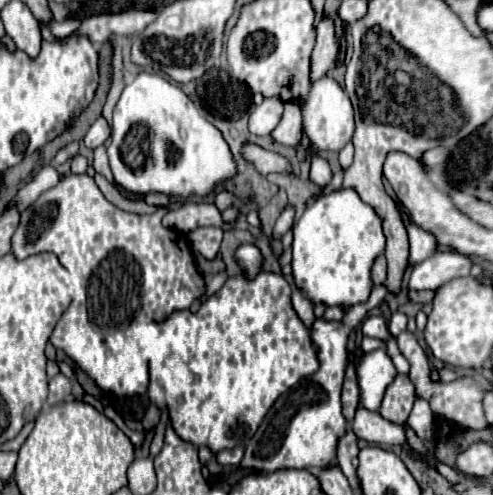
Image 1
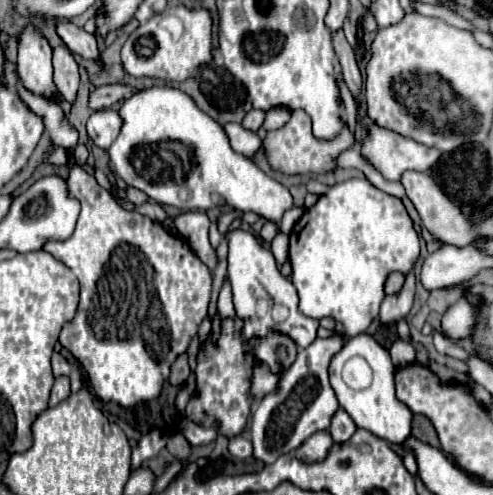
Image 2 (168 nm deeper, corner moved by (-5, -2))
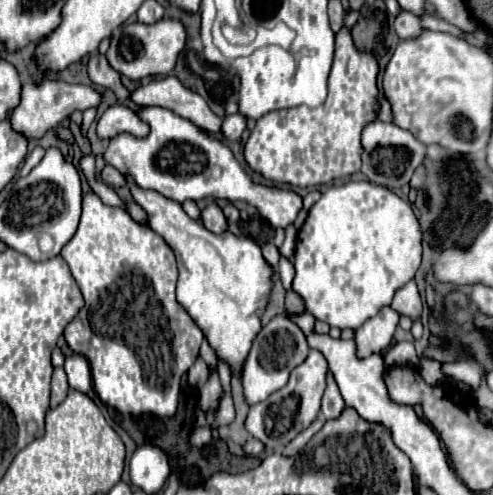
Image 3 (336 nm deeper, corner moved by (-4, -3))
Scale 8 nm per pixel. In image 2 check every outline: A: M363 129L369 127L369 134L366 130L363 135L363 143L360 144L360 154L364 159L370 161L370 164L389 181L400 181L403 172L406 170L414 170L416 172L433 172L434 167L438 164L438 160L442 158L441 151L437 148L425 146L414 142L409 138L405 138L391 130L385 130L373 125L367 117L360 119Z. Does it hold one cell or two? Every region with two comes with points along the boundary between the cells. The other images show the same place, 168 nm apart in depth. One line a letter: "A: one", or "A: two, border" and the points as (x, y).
A: one

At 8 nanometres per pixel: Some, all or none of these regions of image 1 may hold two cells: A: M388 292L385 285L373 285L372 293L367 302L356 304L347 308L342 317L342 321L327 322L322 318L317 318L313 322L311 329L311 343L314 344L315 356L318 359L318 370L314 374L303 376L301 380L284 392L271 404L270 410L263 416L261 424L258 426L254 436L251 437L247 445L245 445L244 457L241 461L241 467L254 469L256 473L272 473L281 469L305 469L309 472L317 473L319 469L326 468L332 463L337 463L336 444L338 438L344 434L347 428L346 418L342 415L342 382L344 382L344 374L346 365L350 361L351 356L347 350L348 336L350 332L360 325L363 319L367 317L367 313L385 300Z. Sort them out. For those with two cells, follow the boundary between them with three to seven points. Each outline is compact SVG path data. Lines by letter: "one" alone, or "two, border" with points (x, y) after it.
A: one

